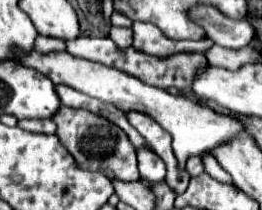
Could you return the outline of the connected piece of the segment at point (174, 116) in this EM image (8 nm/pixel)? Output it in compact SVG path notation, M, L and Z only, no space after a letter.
M32 51L28 55L24 53L24 57L18 61L26 67L40 71L48 79L52 79L52 83L56 83L56 85L62 83L62 85L74 87L74 89L78 89L90 97L96 97L104 103L112 103L112 105L120 107L122 111L140 111L140 113L150 115L156 123L160 123L166 131L170 131L174 155L178 157L180 169L184 169L184 163L190 155L200 155L204 151L210 151L210 149L222 145L224 141L232 139L240 131L244 131L244 127L234 117L218 115L218 113L210 111L208 107L200 107L198 103L194 103L190 99L174 97L174 95L166 93L164 89L146 85L140 79L136 79L134 75L128 75L124 71L116 71L114 67L104 67L102 63L96 63L96 61L72 57L66 51L48 53L48 55L40 55L40 53Z

